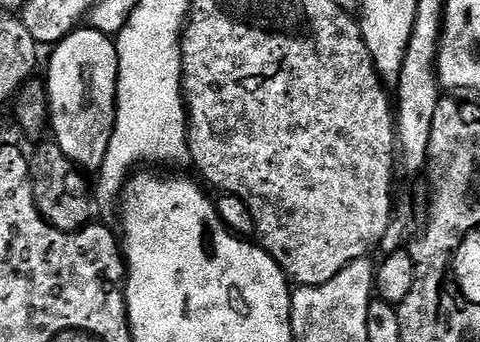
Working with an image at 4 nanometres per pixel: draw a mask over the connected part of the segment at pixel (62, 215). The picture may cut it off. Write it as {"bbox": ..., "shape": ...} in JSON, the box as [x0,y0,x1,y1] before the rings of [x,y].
{"bbox":[32,143,96,231],"shape":[[[57,143],[42,145],[32,153],[32,172],[34,175],[34,198],[38,210],[50,224],[58,229],[77,231],[86,228],[95,220],[96,197],[92,185],[82,178],[83,170],[70,160]]]}

